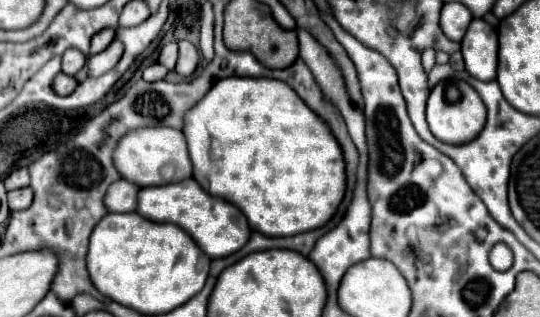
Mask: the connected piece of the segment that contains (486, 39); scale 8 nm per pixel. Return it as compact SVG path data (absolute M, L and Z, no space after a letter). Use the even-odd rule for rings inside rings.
M472 19L464 39L462 39L462 55L466 63L466 71L482 81L496 79L498 67L498 35L496 29L490 27L484 19Z

